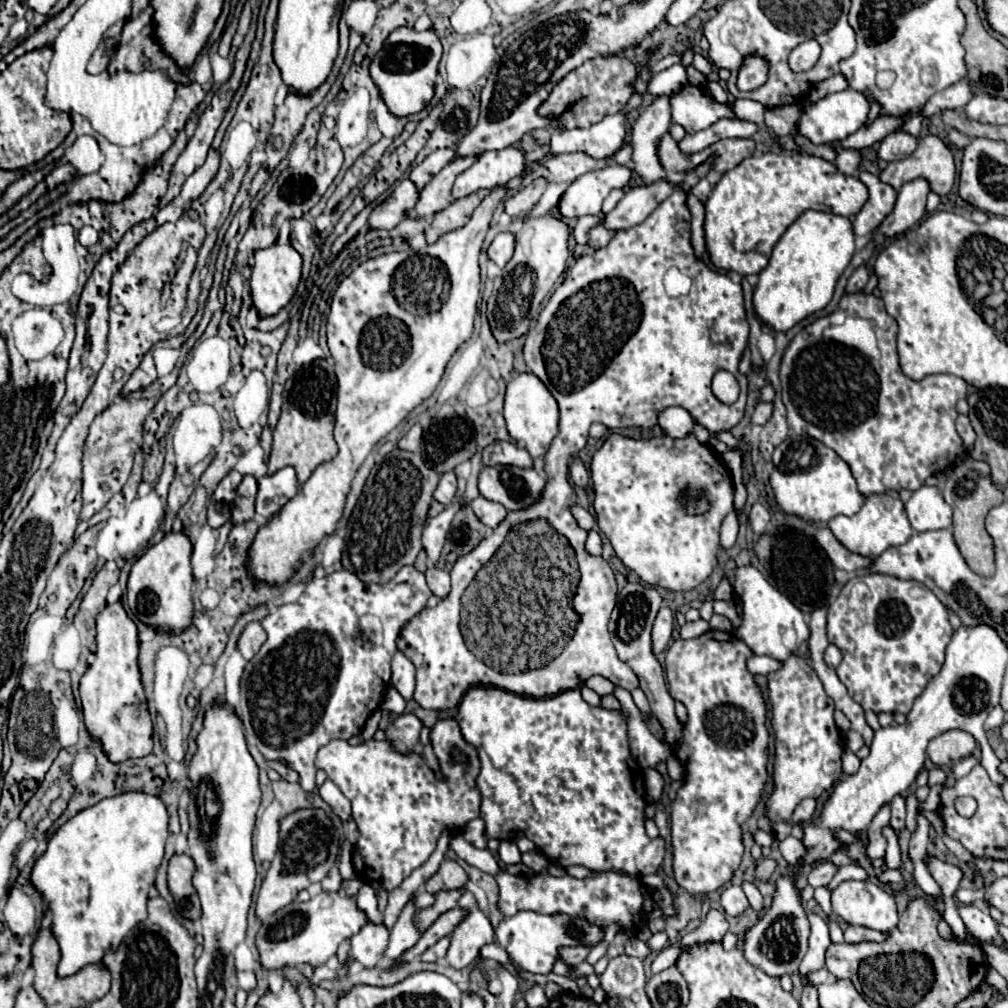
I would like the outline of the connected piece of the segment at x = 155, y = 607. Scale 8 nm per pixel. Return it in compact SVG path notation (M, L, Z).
M185 530L169 532L159 544L137 558L127 584L127 604L131 612L145 624L183 632L193 618L193 544Z

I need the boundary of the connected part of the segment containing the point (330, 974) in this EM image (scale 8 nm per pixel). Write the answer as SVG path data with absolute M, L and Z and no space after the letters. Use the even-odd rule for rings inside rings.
M323 964L323 966L319 966L319 968L313 970L311 982L313 984L319 984L321 980L335 980L335 970L333 970L331 964Z

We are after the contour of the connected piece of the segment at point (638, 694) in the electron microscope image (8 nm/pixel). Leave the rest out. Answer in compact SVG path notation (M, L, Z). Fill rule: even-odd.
M640 688L632 691L632 697L636 706L639 708L642 714L652 716L649 701L647 700L645 693Z

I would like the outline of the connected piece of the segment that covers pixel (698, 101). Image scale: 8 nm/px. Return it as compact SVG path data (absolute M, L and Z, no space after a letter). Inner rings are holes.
M687 84L671 96L671 122L683 126L687 134L705 130L719 118L733 118L731 108L713 102L703 88Z

